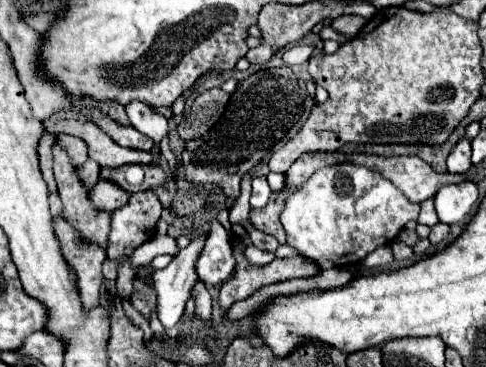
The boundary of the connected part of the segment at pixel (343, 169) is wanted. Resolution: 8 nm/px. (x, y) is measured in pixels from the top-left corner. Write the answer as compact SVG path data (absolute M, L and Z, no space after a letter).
M339 162L317 170L301 188L289 194L281 212L281 224L287 232L287 244L313 260L321 270L327 270L355 264L375 248L395 240L409 220L417 220L419 208L419 204L407 200L377 170L353 162Z

